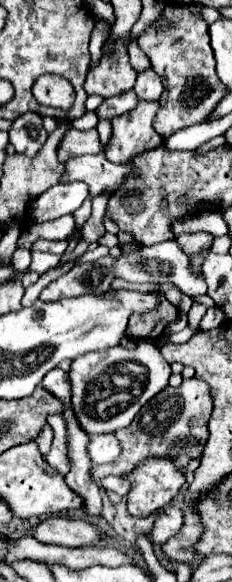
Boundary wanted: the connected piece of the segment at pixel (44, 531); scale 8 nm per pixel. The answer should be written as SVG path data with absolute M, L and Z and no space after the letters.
M49 516L39 522L35 528L29 528L31 536L43 544L53 546L91 546L99 538L99 528L85 522L73 520L67 516Z

